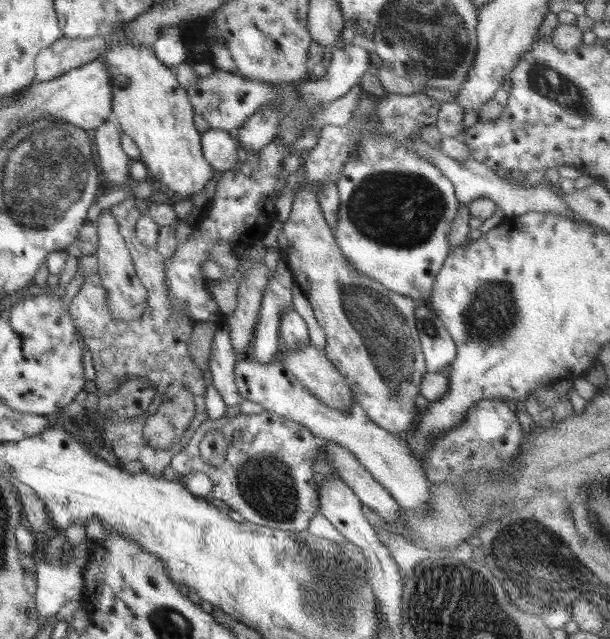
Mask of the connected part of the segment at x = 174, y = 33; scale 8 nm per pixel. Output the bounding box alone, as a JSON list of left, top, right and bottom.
[152,26,187,68]

